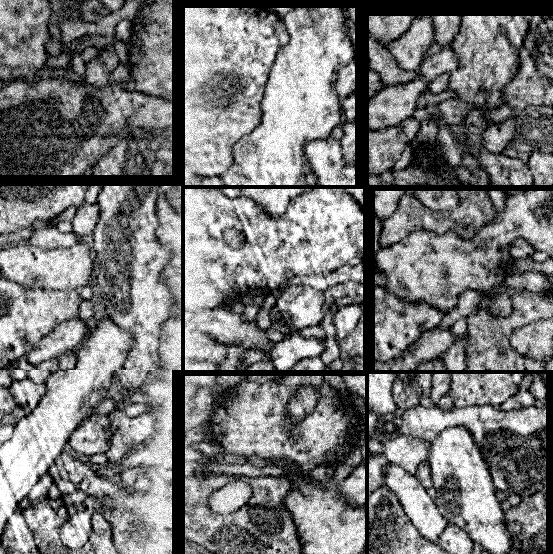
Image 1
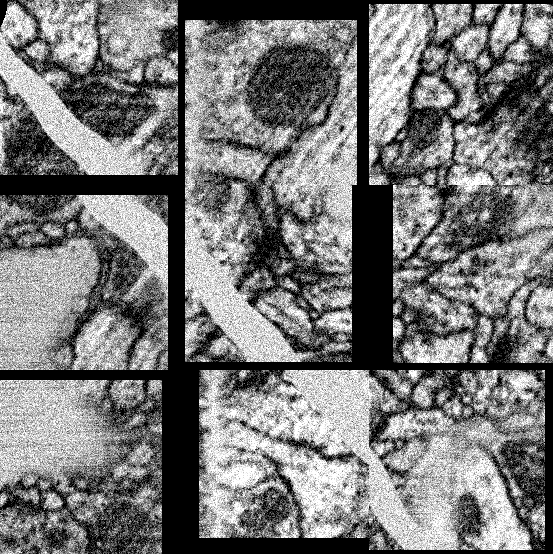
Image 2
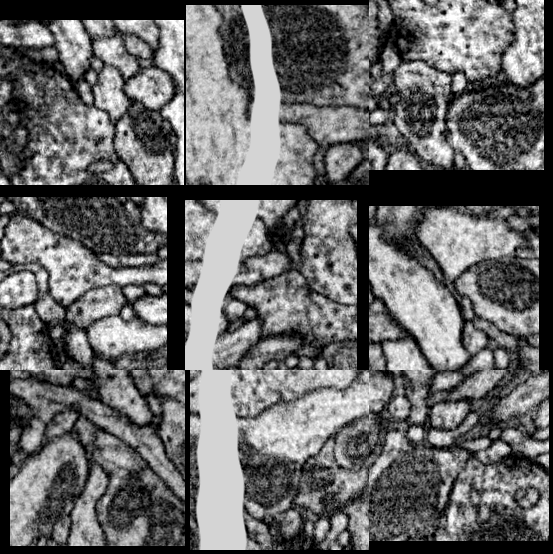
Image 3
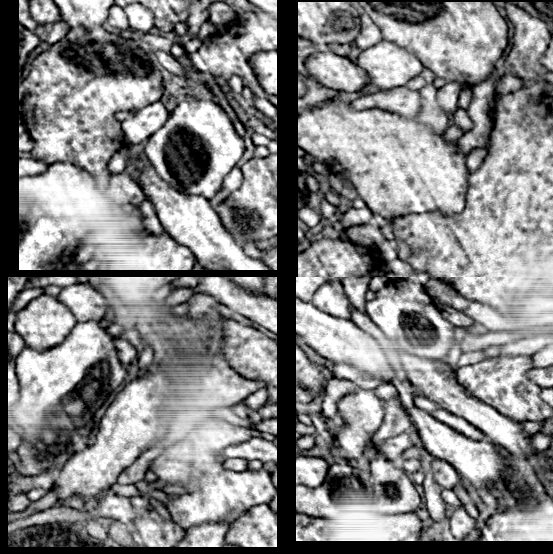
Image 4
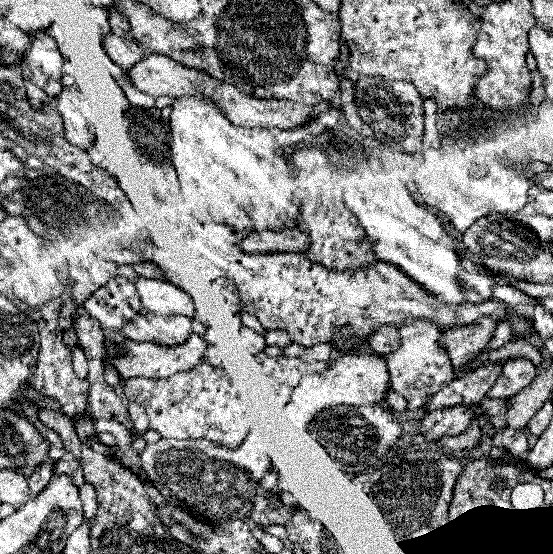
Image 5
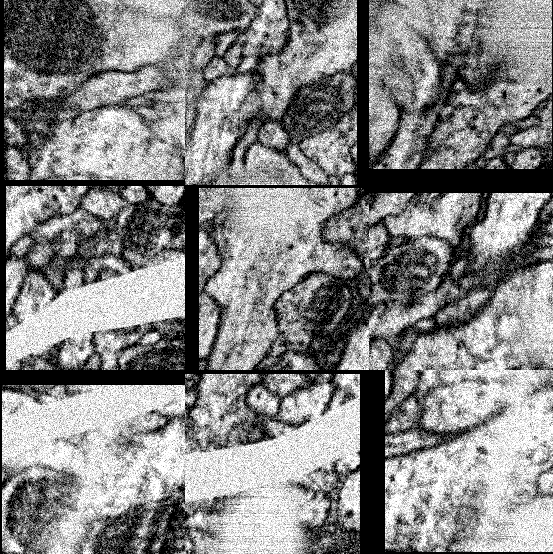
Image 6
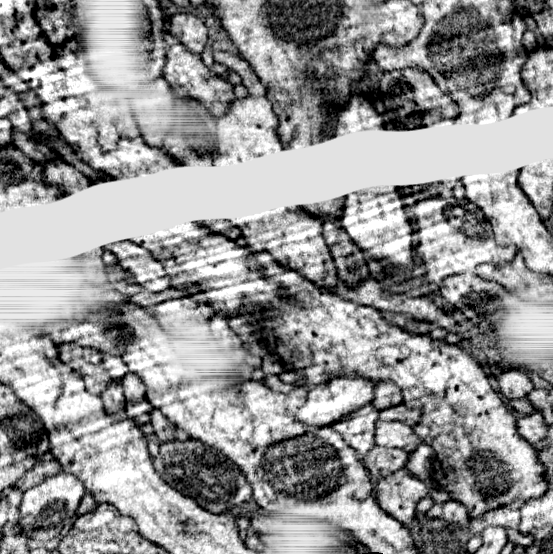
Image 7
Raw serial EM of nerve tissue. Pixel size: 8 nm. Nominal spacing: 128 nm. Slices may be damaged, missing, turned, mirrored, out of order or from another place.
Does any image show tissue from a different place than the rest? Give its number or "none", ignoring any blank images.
4

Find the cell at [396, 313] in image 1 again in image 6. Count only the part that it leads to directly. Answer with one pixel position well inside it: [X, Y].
[36, 299]

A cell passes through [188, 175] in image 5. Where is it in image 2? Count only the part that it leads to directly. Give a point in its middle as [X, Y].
[319, 176]

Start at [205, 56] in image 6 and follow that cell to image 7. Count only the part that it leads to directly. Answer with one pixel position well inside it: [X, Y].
[137, 408]

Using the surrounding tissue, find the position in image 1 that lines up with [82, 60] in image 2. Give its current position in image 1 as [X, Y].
[25, 87]

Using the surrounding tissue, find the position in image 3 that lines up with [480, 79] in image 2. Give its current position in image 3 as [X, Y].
[89, 66]

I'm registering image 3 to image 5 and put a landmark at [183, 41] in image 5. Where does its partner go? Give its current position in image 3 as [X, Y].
[197, 48]

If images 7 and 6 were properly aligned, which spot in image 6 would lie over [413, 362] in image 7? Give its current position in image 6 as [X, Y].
[483, 336]

